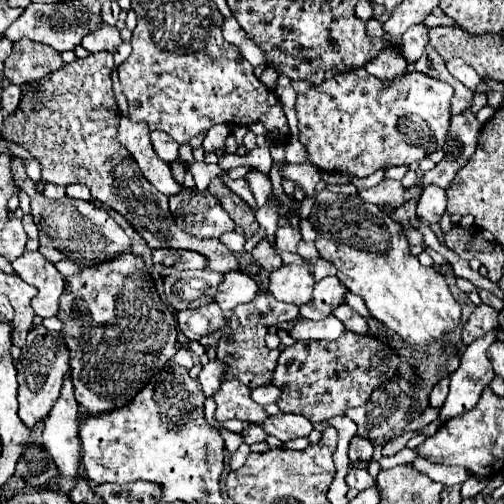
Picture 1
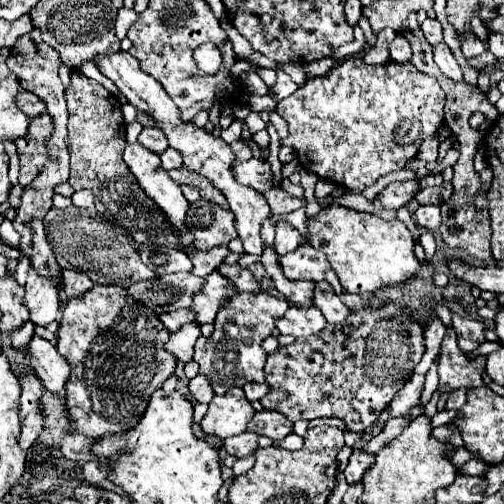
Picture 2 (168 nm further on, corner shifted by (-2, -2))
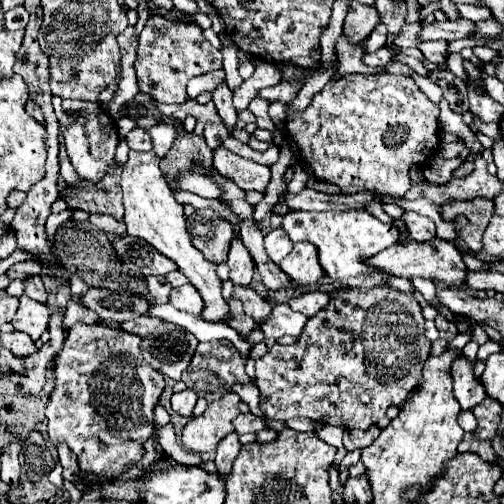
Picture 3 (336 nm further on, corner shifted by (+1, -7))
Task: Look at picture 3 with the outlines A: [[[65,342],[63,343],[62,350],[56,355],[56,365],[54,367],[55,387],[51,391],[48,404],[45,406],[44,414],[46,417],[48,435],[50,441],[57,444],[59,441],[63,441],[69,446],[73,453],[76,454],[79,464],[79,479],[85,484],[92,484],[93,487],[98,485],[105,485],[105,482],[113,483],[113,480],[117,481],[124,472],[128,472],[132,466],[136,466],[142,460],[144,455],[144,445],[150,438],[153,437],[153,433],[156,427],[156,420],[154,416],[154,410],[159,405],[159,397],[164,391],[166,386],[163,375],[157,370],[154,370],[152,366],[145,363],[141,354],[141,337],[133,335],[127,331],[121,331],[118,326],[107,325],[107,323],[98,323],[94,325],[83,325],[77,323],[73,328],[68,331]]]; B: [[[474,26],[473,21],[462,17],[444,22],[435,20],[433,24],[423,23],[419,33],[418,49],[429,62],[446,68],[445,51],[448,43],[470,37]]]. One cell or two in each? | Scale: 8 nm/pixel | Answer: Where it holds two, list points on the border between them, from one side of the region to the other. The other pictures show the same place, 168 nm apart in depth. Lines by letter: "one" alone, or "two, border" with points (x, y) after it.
A: one
B: two, border (420, 42), (432, 38), (443, 38), (448, 42)

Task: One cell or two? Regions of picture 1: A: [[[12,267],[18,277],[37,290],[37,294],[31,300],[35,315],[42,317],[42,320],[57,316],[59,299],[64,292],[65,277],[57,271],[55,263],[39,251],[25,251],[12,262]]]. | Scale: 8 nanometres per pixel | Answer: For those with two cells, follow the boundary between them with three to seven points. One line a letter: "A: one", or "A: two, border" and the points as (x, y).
A: one

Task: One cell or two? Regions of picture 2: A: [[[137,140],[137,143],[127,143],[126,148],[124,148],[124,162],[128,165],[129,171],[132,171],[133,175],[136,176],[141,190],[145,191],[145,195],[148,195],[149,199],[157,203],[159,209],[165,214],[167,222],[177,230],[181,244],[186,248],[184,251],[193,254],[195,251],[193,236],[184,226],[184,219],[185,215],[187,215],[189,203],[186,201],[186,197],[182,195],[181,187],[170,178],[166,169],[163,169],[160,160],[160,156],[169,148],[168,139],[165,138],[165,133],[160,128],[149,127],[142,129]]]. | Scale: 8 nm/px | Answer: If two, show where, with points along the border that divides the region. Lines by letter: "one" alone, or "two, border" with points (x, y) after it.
A: two, border (137, 143), (139, 142), (159, 156)

